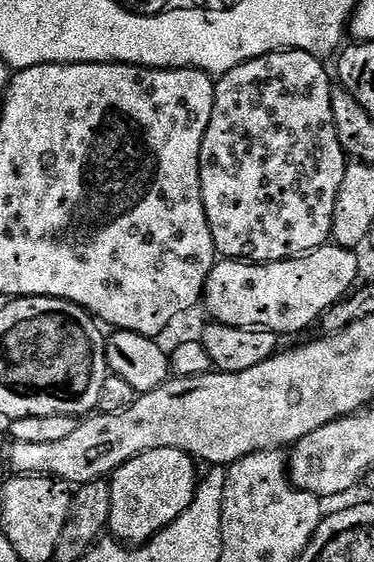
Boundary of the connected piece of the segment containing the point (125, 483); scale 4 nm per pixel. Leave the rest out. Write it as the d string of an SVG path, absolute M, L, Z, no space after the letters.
M158 448L139 454L118 467L110 478L112 507L108 530L111 537L125 544L143 544L178 520L178 516L190 508L196 495L198 473L195 465L191 454L174 448Z

